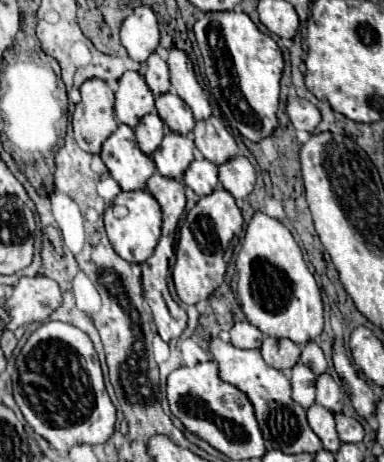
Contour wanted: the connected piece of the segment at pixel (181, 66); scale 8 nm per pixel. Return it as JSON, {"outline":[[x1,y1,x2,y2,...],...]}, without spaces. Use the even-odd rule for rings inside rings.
{"outline":[[169,50,169,70,171,70,171,86,175,94,193,110,195,120,207,120,211,116,211,106,207,94,199,86,195,78,193,64,183,50]]}

